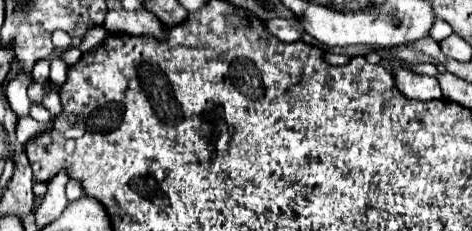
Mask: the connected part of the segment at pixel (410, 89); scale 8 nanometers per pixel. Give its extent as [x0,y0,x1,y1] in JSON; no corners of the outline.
[389,66,441,100]

